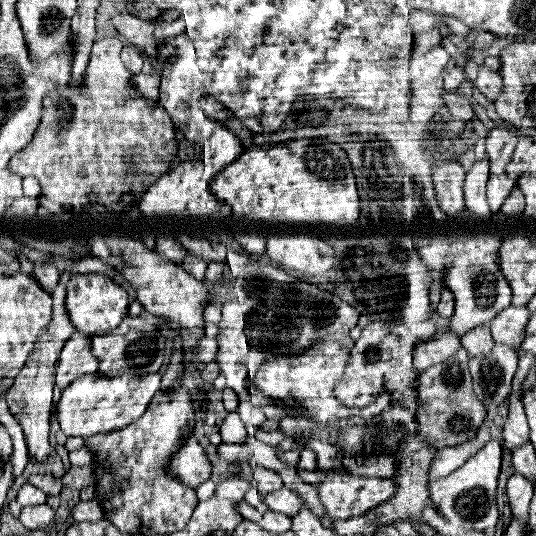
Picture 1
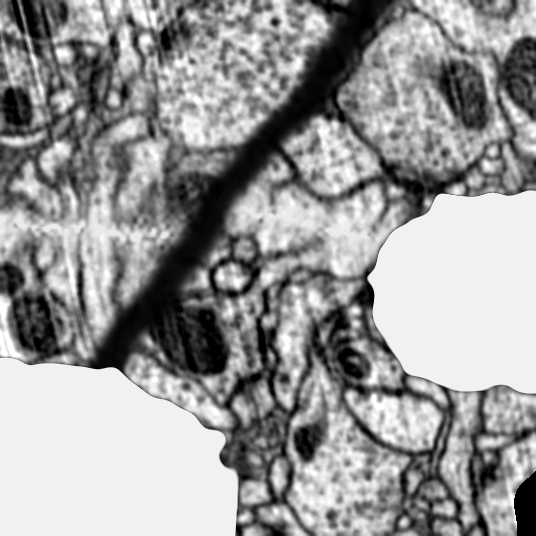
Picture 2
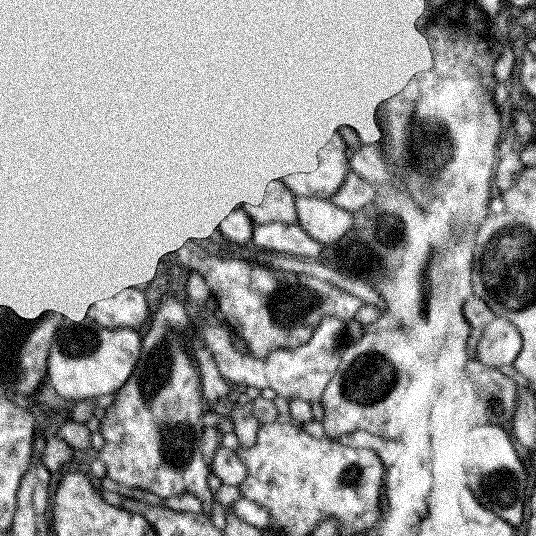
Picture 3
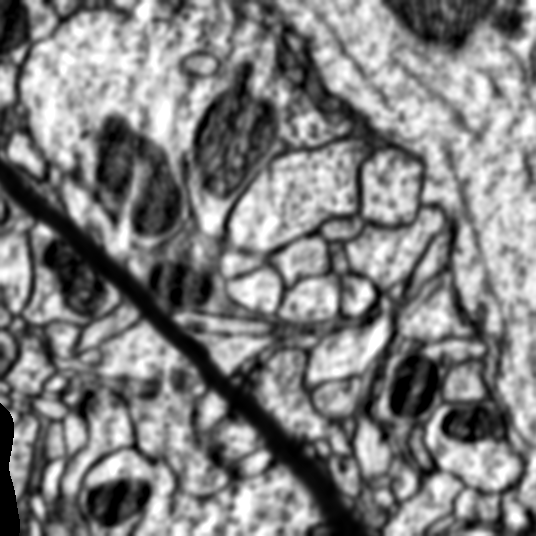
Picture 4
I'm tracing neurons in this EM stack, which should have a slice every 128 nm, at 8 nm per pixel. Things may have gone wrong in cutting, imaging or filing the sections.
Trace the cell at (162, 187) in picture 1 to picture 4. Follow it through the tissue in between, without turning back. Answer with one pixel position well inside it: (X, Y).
(390, 182)

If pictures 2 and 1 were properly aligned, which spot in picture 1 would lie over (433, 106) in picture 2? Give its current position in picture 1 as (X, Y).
(91, 139)

